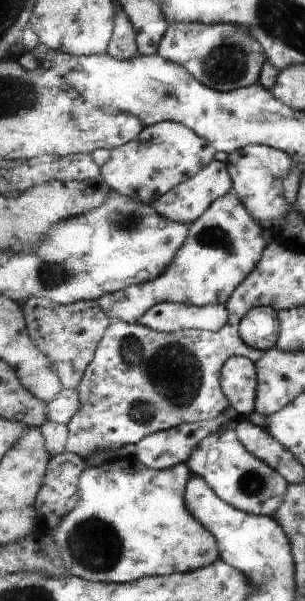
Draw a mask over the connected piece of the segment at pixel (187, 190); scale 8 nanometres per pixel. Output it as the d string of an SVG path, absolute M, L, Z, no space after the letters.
M214 161L214 164L210 164L200 174L186 180L180 187L176 187L172 192L162 196L154 205L162 216L169 217L175 222L191 225L202 218L216 200L228 196L234 189L235 184L228 163L226 161Z

